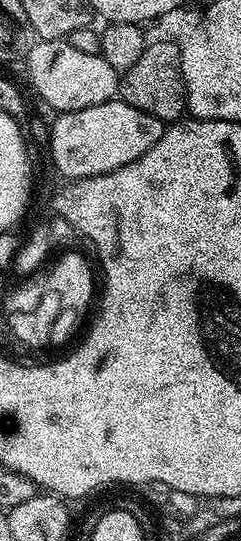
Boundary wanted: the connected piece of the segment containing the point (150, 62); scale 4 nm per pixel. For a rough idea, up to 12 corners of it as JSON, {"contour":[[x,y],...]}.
{"contour":[[153,40],[118,96],[174,123],[187,113],[182,48]]}

